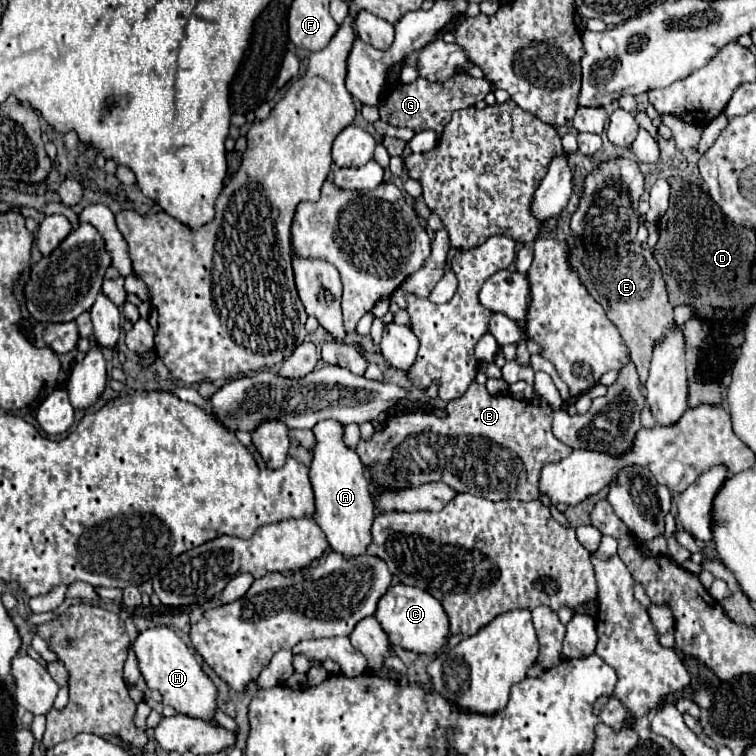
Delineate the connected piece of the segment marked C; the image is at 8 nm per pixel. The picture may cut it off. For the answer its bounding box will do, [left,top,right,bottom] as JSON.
[375,583,449,653]

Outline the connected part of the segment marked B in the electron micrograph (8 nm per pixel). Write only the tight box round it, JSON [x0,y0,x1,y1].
[357,383,573,501]

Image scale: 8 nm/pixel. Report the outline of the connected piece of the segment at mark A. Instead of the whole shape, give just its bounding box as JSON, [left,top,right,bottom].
[309,421,375,557]

